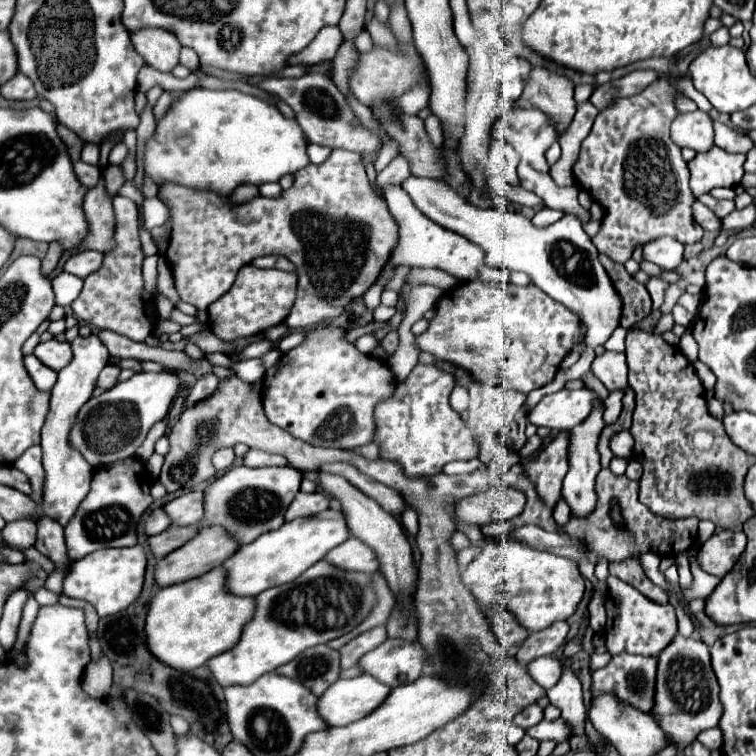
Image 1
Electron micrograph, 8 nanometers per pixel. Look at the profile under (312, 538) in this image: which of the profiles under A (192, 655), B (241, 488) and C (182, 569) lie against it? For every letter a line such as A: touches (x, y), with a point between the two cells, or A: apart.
A: touches (229, 590)
B: touches (264, 532)
C: touches (232, 555)

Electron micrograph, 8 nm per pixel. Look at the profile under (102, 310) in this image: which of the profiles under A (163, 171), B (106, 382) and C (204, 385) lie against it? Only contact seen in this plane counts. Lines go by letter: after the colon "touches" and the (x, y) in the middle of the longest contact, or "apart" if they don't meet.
A: apart
B: apart
C: apart

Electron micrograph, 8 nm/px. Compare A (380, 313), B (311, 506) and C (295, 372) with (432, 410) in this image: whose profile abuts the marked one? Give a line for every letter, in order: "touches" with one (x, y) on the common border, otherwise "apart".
A: apart
B: apart
C: touches (375, 408)

